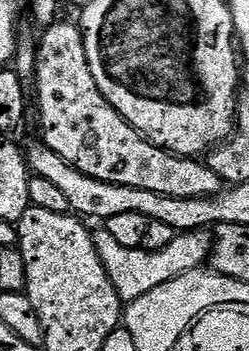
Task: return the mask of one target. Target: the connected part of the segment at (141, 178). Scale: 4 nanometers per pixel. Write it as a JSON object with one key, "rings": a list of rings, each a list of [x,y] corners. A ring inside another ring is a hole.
{"rings":[[[57,20],[53,25],[46,27],[42,31],[41,37],[38,39],[37,45],[39,51],[35,57],[35,76],[33,85],[35,85],[35,94],[33,90],[33,98],[39,101],[39,130],[41,133],[41,140],[53,152],[57,152],[57,156],[61,156],[61,160],[65,160],[73,168],[77,168],[81,172],[85,172],[85,176],[93,176],[93,180],[105,180],[109,184],[121,184],[129,188],[145,188],[145,192],[157,192],[161,196],[177,196],[178,198],[208,198],[214,194],[222,194],[225,189],[225,183],[217,176],[217,172],[213,172],[213,168],[209,168],[206,161],[200,160],[198,157],[181,158],[177,154],[170,154],[167,150],[161,149],[160,146],[155,146],[148,138],[137,133],[126,120],[118,114],[116,110],[111,107],[109,100],[105,100],[105,96],[97,88],[97,84],[93,80],[93,72],[87,63],[85,56],[85,40],[83,39],[82,29],[78,25],[75,26],[71,22],[63,22],[64,20]]]}

